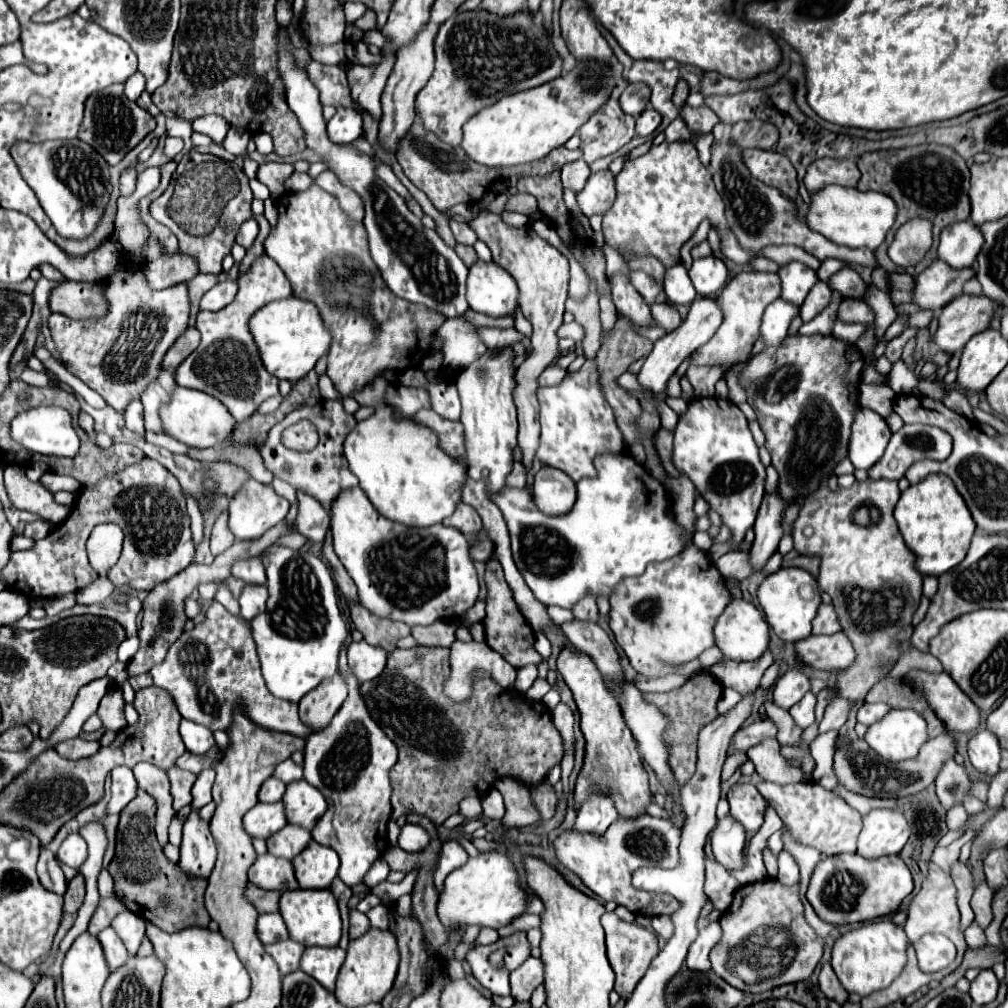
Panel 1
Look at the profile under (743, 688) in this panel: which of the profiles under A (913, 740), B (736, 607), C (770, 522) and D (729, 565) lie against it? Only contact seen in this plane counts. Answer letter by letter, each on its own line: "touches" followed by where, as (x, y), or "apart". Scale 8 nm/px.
A: apart
B: touches (746, 661)
C: apart
D: apart

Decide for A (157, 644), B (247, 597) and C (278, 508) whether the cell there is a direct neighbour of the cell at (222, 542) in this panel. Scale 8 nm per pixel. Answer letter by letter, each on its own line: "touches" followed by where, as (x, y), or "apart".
A: touches (226, 549)
B: apart
C: touches (229, 528)

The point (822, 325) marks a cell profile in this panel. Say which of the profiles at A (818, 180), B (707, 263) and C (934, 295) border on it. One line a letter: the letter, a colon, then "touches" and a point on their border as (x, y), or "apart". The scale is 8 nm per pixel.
A: apart
B: apart
C: apart

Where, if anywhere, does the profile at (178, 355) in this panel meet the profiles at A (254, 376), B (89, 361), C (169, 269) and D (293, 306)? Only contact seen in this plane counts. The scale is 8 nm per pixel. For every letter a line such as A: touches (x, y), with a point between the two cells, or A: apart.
A: touches (193, 350)
B: touches (170, 345)
C: apart
D: apart

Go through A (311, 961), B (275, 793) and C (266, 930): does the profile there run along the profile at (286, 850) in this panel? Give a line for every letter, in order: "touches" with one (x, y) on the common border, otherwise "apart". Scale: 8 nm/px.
A: apart
B: apart
C: apart

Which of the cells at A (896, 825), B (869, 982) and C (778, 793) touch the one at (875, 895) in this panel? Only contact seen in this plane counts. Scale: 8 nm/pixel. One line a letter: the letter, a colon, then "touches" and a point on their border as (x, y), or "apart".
A: touches (875, 858)
B: touches (868, 921)
C: touches (840, 853)

